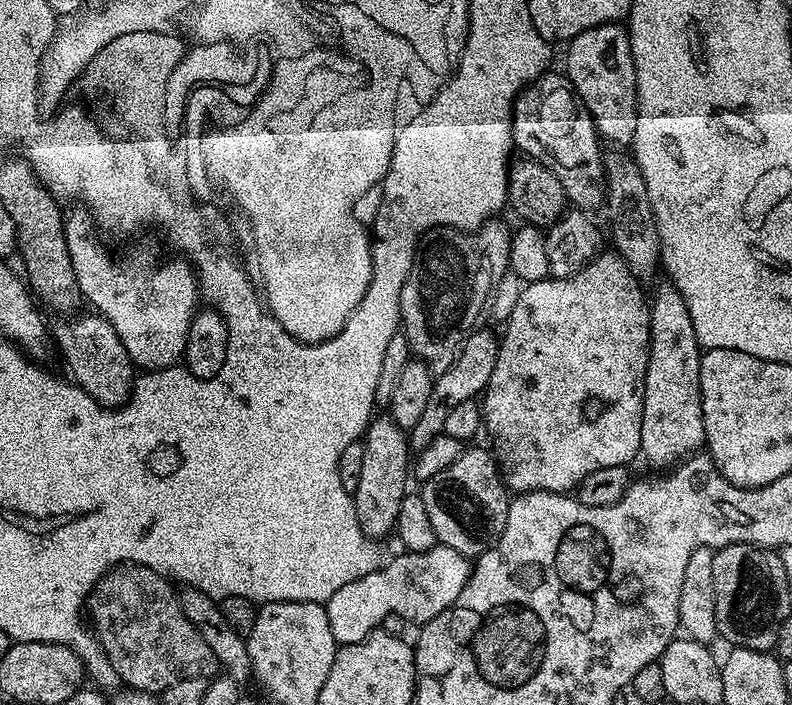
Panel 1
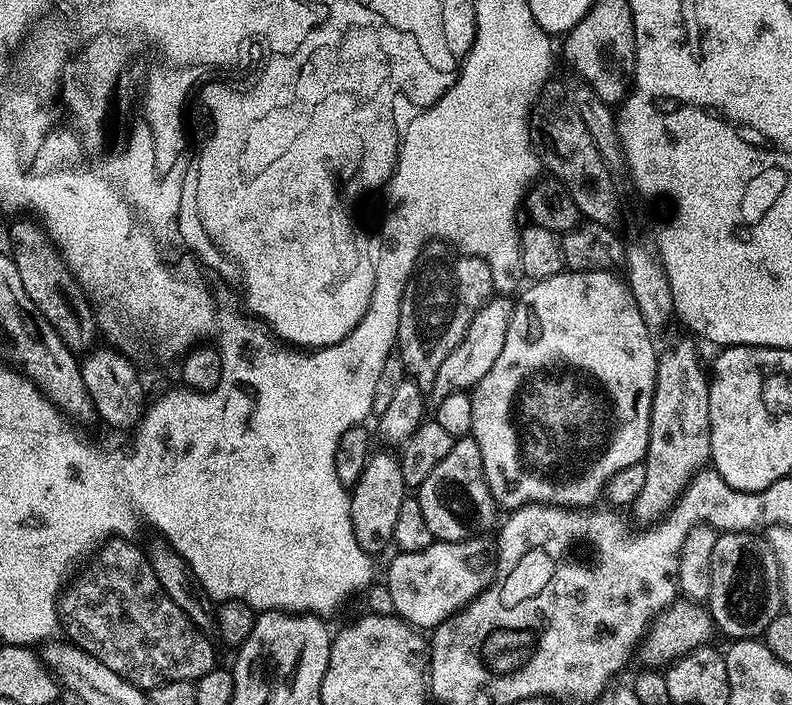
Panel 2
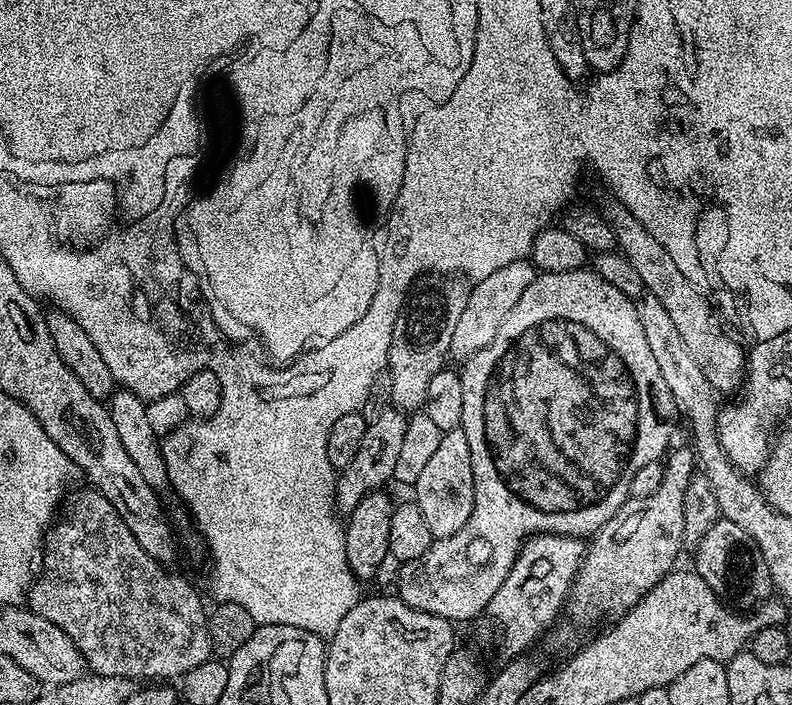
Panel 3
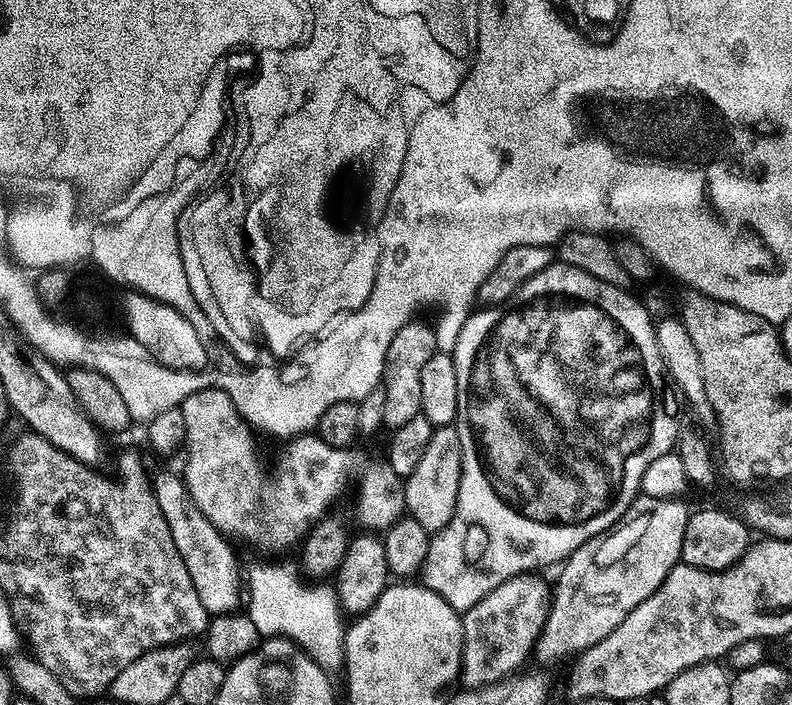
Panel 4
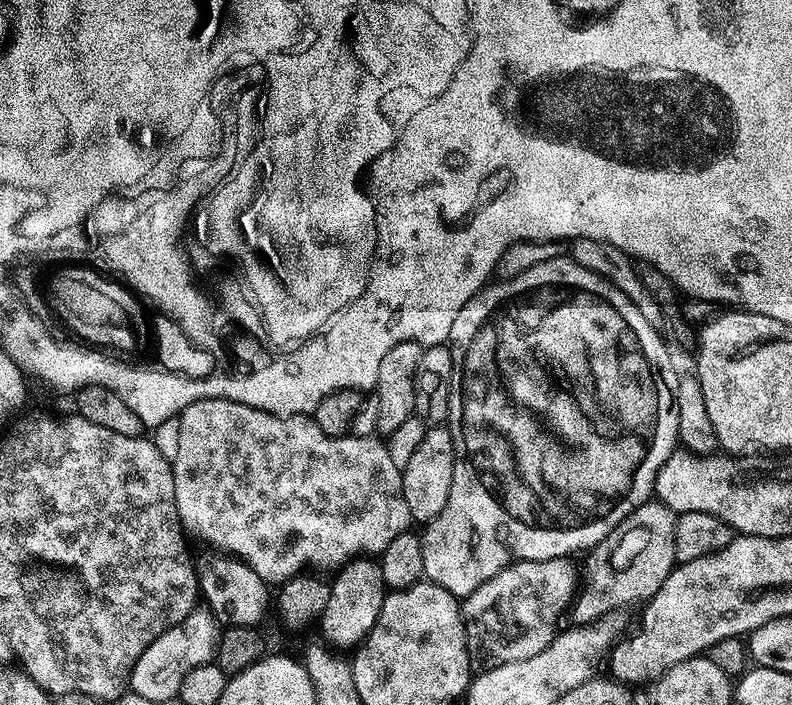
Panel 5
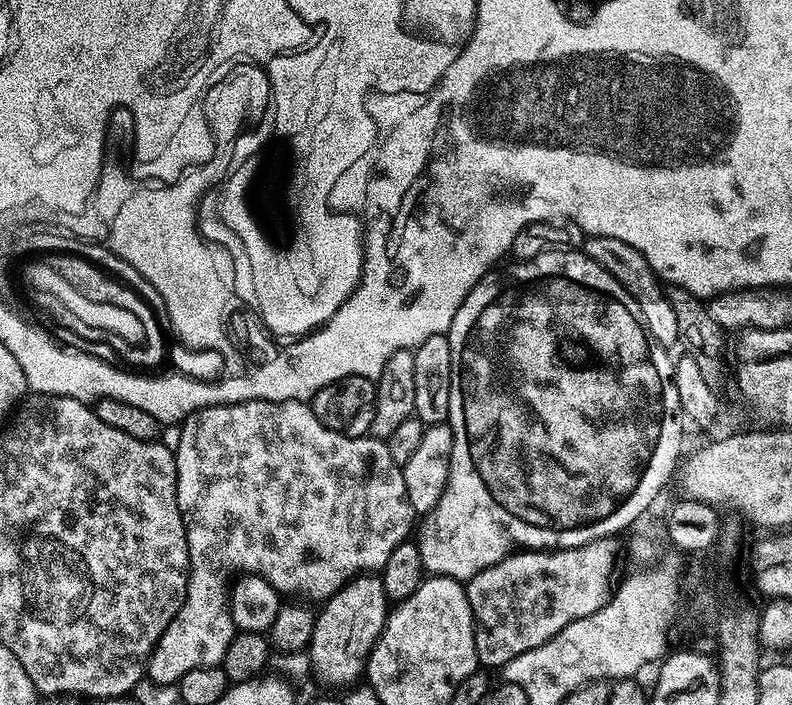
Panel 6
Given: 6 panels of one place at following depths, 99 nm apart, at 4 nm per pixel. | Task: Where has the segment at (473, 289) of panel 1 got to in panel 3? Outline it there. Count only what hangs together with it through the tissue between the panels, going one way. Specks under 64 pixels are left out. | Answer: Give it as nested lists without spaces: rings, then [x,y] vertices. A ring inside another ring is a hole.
[[[432,274],[427,280],[428,288],[409,295],[390,338],[386,370],[390,374],[392,404],[405,414],[423,409],[430,378],[449,359],[450,338],[454,326],[458,326],[458,318],[462,318],[462,310],[466,310],[470,291],[469,281],[459,274]]]

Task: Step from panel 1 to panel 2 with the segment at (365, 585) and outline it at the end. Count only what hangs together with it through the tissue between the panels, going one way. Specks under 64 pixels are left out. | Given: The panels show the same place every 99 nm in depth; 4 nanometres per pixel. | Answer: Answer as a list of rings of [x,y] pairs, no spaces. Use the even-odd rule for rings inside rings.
[[[469,538],[459,544],[445,544],[443,542],[434,542],[426,546],[426,550],[421,552],[410,552],[399,554],[386,569],[388,576],[388,596],[392,599],[395,615],[401,620],[408,621],[414,628],[421,630],[434,630],[446,618],[460,611],[471,600],[483,592],[489,584],[492,583],[494,575],[493,565],[484,555],[487,554],[488,548],[484,544],[479,544],[479,539]]]

